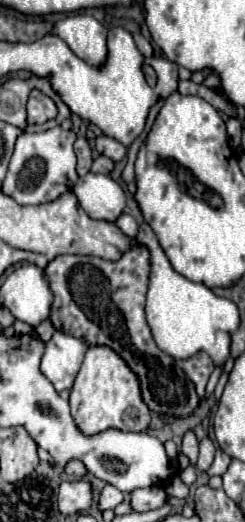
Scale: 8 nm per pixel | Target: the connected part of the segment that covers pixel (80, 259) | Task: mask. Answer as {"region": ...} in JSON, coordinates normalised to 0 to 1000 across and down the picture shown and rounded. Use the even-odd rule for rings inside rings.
{"region":[[[563,467],[531,475],[482,502],[441,502],[392,490],[229,490],[212,502],[196,502],[180,525],[204,540],[204,556],[220,559],[204,613],[229,632],[310,648],[335,644],[367,663],[424,659],[465,667],[555,713],[580,762],[637,793],[767,801],[808,782],[873,697],[841,674],[808,674],[784,686],[718,695],[710,686],[678,682],[637,663],[588,609],[612,533],[612,483],[596,471]]]}

